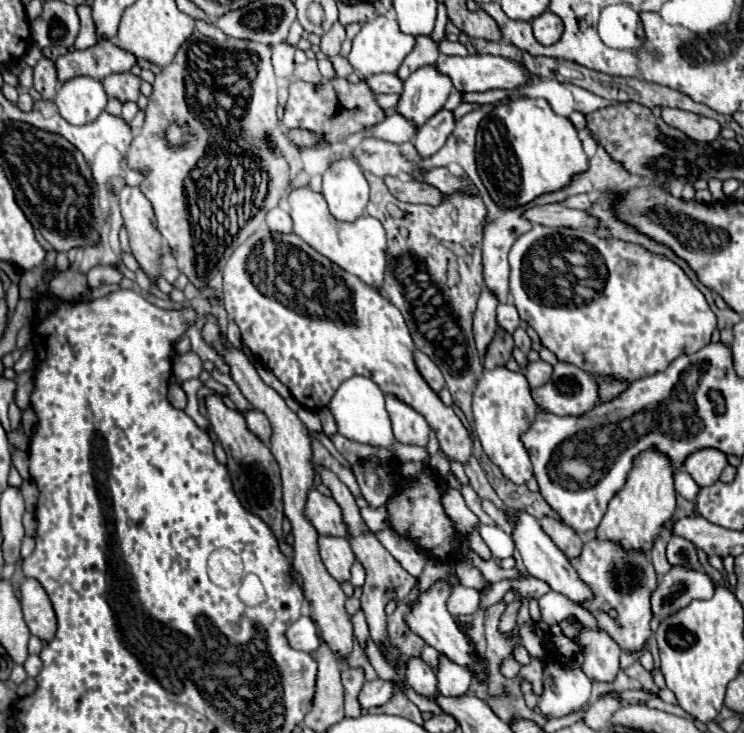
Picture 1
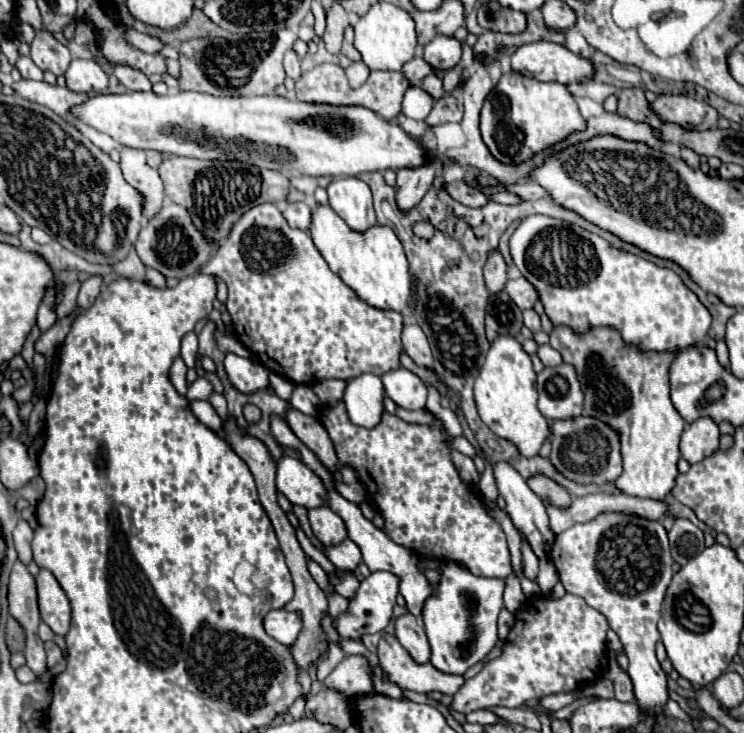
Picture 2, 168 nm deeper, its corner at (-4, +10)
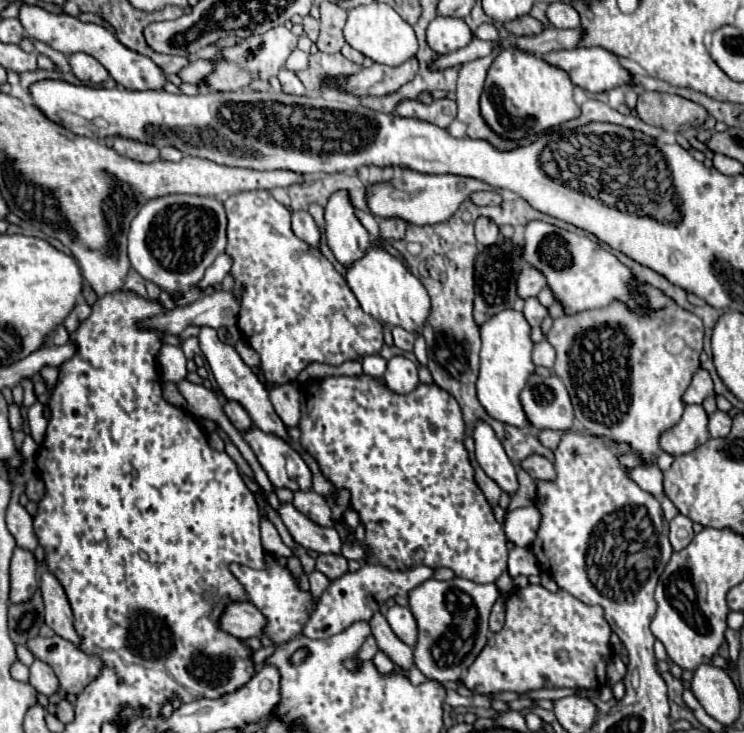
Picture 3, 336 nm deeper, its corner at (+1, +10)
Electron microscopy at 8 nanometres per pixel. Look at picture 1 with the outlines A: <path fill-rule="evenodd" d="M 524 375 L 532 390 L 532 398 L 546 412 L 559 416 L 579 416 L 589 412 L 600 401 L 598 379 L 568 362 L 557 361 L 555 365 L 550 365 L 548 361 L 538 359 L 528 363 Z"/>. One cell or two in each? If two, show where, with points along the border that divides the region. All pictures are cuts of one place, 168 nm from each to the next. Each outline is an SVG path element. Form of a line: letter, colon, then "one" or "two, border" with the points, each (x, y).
A: two, border (552, 365), (550, 378), (532, 391)

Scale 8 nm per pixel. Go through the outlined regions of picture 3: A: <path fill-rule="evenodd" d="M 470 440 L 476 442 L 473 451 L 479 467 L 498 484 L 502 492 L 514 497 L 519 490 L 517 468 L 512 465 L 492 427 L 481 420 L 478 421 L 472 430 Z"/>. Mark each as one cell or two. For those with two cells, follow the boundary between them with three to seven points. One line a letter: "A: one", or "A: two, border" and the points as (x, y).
A: one

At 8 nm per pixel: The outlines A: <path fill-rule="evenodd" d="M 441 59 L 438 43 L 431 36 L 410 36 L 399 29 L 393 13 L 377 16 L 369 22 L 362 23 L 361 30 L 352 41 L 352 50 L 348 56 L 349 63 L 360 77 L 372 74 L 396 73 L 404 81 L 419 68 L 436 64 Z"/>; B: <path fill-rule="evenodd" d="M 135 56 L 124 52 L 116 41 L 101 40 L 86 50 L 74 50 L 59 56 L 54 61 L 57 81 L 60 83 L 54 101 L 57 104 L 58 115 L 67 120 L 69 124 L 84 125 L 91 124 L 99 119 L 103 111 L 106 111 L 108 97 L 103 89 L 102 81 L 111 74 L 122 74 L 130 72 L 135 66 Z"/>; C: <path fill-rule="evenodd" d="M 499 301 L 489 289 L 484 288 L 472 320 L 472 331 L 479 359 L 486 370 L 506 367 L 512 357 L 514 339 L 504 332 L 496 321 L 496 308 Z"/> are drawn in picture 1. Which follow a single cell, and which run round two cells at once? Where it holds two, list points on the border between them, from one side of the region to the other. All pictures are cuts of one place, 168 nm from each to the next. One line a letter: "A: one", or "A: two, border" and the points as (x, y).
A: two, border (416, 37), (414, 46), (399, 64), (396, 72)
B: two, border (101, 81), (88, 75), (77, 75), (60, 83)
C: two, border (498, 327), (489, 343), (482, 358)

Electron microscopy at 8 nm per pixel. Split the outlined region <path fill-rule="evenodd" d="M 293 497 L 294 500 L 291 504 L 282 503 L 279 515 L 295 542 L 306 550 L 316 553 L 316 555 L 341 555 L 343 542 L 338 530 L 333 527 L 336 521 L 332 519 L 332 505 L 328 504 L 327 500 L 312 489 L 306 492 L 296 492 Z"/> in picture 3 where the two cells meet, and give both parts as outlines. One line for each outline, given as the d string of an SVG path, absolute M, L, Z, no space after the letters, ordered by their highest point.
M311 489L306 492L296 492L293 497L294 500L291 504L306 518L312 520L318 526L326 528L335 526L336 521L332 519L332 505L328 504L328 501L322 498L320 494Z
M282 503L279 515L298 545L302 545L316 555L341 555L343 542L336 528L318 526L298 512L296 507L290 503Z

